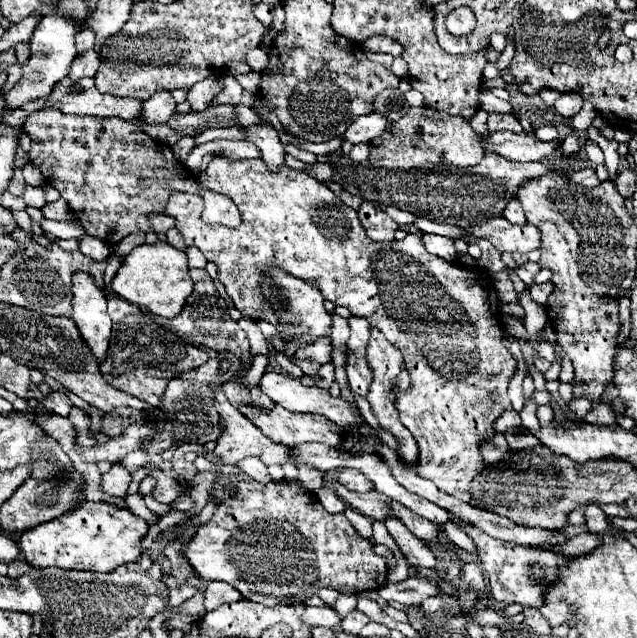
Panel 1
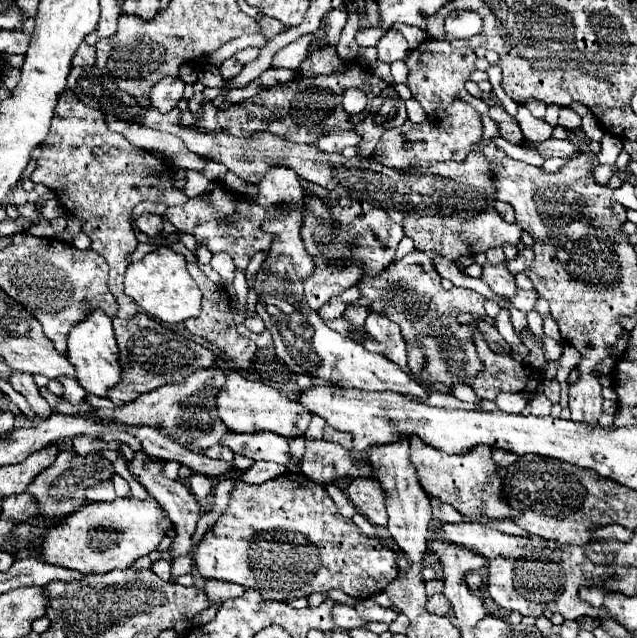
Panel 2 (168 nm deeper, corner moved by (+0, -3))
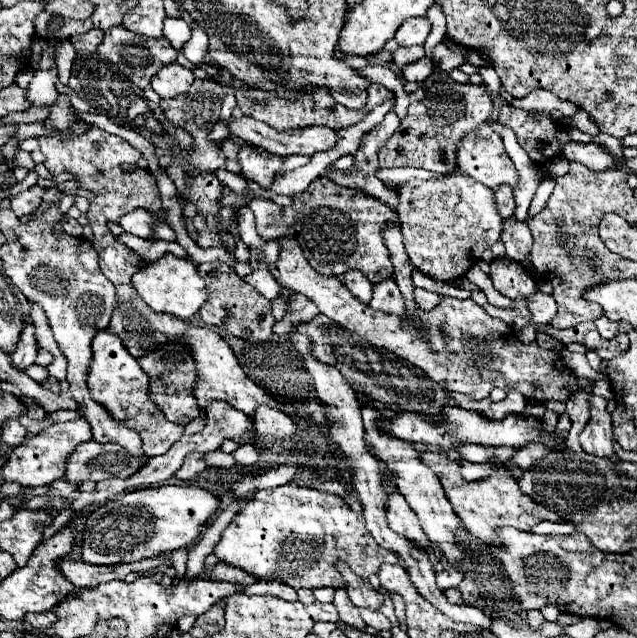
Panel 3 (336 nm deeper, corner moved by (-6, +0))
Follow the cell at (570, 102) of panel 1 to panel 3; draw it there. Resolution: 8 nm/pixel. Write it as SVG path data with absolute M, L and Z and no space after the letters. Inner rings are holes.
M578 110L574 116L572 116L572 122L574 122L574 126L580 130L580 132L586 132L586 134L592 134L592 136L596 136L600 130L598 130L598 126L594 126L594 120L590 118L590 114L586 114L584 110Z

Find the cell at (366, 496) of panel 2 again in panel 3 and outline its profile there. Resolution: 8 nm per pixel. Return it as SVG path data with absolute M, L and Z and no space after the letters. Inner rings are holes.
M398 490L388 492L388 500L386 500L386 520L388 520L388 526L394 532L398 532L398 534L402 534L402 536L418 542L422 548L428 548L430 546L426 534L422 532L422 528L418 524L416 512L408 506L406 498Z

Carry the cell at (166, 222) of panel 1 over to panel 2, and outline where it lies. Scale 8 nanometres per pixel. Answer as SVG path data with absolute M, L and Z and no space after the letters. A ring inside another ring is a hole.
M140 215L136 219L136 227L138 227L138 231L146 233L148 237L158 237L158 235L162 235L162 217L158 217L158 215Z

